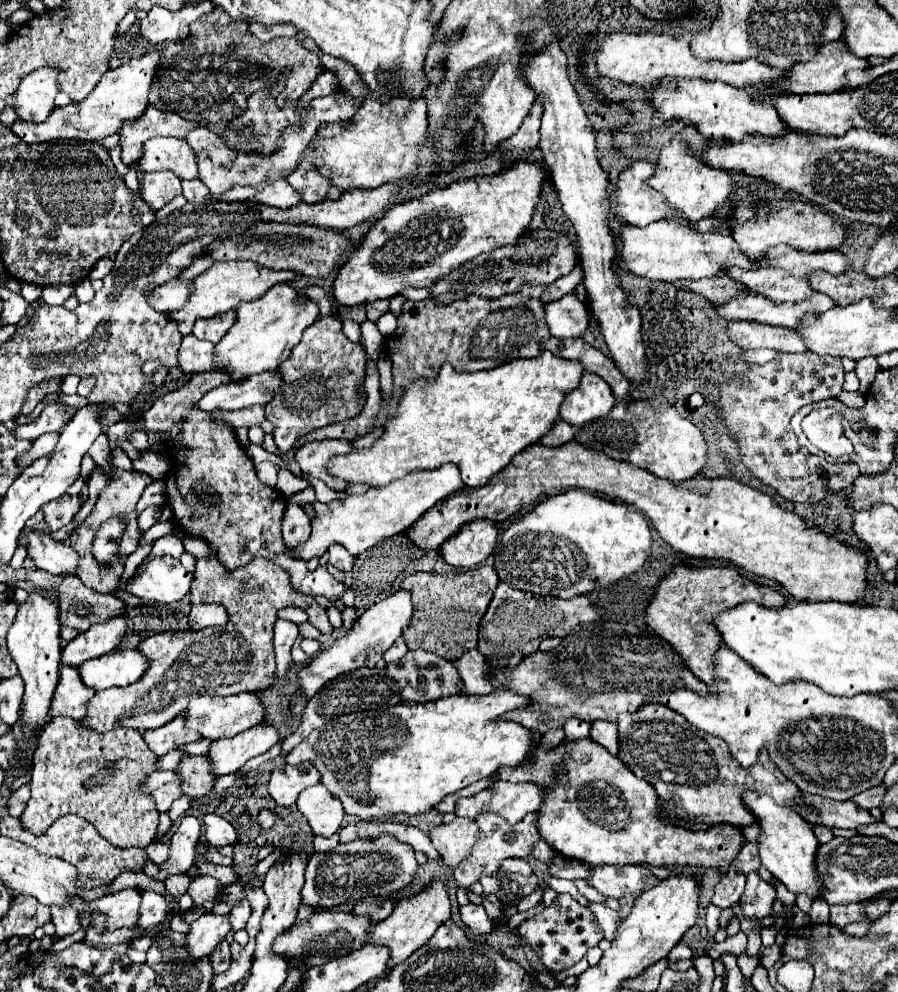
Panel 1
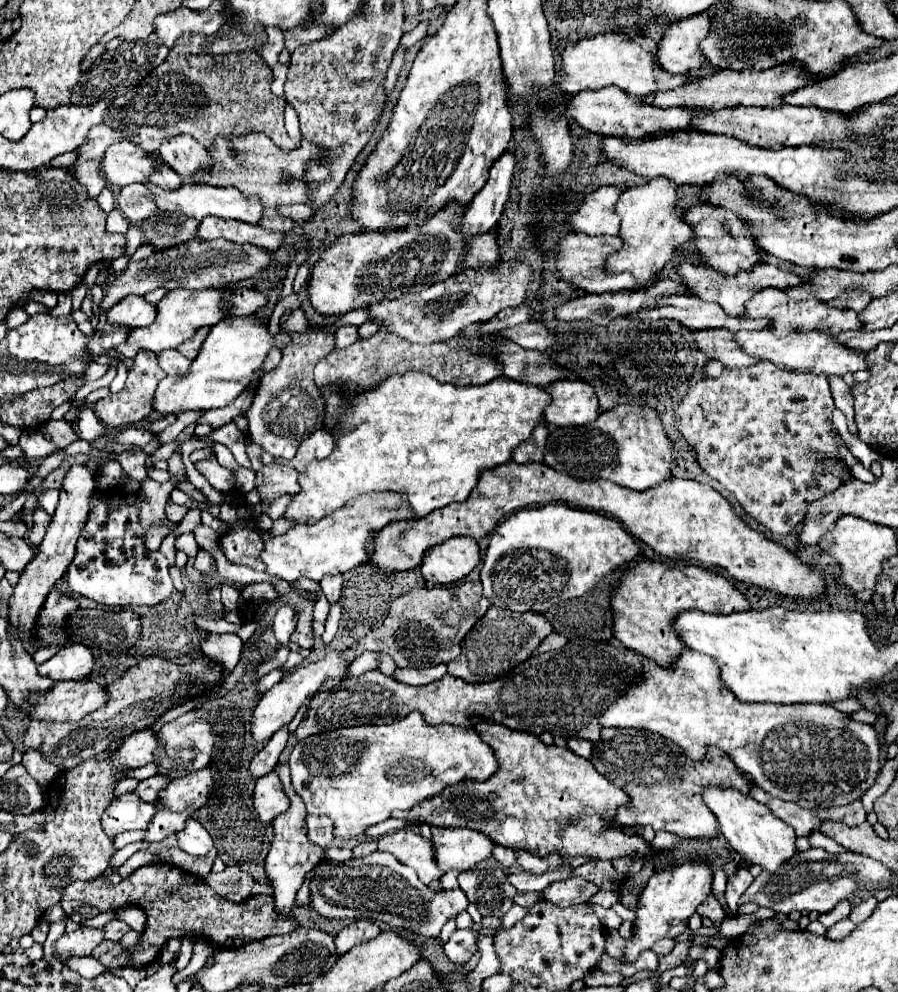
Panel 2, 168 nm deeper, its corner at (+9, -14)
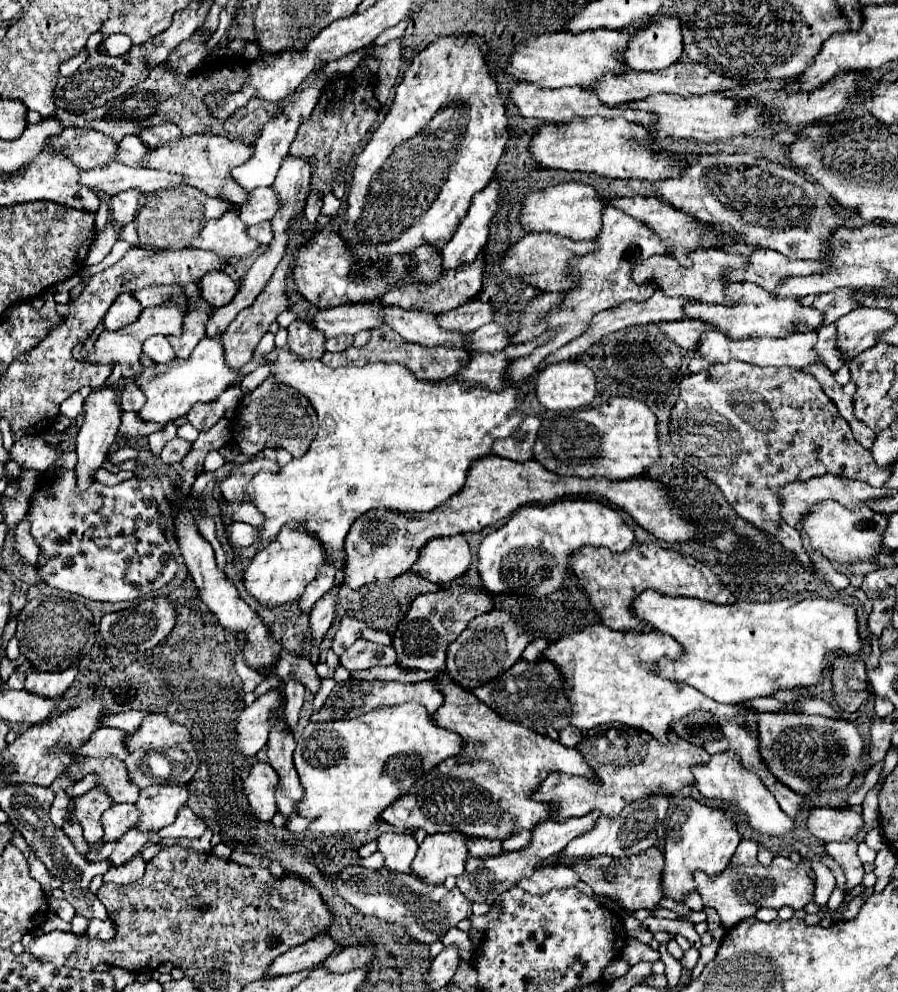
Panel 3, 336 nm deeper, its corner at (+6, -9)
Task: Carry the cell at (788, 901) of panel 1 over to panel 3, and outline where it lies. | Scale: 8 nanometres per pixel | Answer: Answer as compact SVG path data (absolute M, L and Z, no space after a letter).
M775 856L771 866L755 864L755 866L743 868L743 870L727 868L717 878L707 878L707 874L695 872L693 878L697 884L697 892L703 898L703 904L711 906L719 912L721 924L725 928L731 928L733 924L741 922L743 918L753 916L757 912L757 908L761 908L761 906L775 908L775 910L789 906L793 910L801 910L815 896L815 878L813 878L813 868L811 868L811 858L801 858L799 864L793 864L791 858Z

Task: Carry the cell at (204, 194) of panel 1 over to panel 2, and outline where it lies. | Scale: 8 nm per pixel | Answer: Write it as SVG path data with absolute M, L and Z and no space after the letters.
M160 163L160 165L152 171L152 175L150 175L148 179L150 179L152 183L164 187L164 189L178 189L178 187L182 185L180 175L176 175L176 171L172 171L172 169L170 169L168 165L164 165L164 163Z

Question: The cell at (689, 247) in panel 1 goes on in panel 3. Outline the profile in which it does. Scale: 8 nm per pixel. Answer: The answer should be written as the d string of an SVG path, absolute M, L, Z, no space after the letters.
M527 234L503 258L503 270L509 276L519 276L521 280L537 286L543 292L567 292L581 280L581 274L569 266L569 260L571 256L587 254L587 250L597 250L597 242L577 242L559 234Z

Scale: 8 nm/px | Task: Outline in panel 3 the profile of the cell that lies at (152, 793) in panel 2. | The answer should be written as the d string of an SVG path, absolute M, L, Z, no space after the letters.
M83 758L75 766L69 766L69 770L73 772L75 782L89 772L97 772L97 784L103 786L115 802L137 802L139 798L139 786L131 780L127 766L119 760L111 762L111 758Z

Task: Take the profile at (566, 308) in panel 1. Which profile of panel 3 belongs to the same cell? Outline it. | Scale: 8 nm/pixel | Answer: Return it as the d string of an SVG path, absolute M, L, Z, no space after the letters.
M491 322L487 326L481 326L479 330L471 332L469 334L469 346L471 350L477 350L477 352L497 352L497 350L503 350L511 344L511 334L507 332L505 326L497 324L497 322Z

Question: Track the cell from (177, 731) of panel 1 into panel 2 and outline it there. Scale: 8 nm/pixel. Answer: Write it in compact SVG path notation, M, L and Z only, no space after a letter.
M152 729L136 731L136 735L124 739L122 745L110 753L110 761L114 763L114 767L120 769L142 767L146 763L152 763L154 747L158 747L158 741Z

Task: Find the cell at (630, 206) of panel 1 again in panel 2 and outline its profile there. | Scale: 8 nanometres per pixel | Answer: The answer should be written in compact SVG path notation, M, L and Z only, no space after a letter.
M598 187L588 193L576 213L570 215L566 225L574 233L586 233L590 237L596 235L618 235L620 219L614 213L614 203L620 195L616 187Z

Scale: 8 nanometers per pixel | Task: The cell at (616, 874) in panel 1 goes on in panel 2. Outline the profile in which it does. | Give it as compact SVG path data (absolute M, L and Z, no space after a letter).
M568 877L564 881L550 883L544 891L542 897L546 901L552 901L558 907L568 907L568 905L578 905L578 903L588 903L588 899L598 891L598 887L584 877Z

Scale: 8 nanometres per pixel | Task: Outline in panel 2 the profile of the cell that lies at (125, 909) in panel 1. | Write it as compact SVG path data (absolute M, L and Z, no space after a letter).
M80 927L74 933L64 933L54 943L54 955L60 961L68 961L72 957L88 957L92 955L92 949L104 941L102 929L88 929Z

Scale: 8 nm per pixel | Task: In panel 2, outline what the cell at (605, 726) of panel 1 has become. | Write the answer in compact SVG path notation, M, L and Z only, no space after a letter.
M570 737L568 739L568 749L580 757L590 757L592 755L592 743L586 741L586 739L580 739L580 737Z

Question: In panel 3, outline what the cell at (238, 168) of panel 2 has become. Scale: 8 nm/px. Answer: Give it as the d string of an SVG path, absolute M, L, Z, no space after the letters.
M193 134L187 138L179 138L167 146L159 146L147 154L147 166L155 170L165 170L171 174L181 174L187 178L187 184L203 190L209 196L221 196L225 200L231 200L235 204L243 204L249 200L251 192L243 190L233 178L231 170L239 164L245 164L255 152L255 144L245 144L241 140L229 140L227 136L215 136L215 134Z

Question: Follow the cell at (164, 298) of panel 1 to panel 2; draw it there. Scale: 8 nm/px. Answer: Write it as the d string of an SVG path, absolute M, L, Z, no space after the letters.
M128 295L120 303L116 303L110 311L106 311L106 321L116 327L146 327L156 317L156 307L146 303L144 297Z

